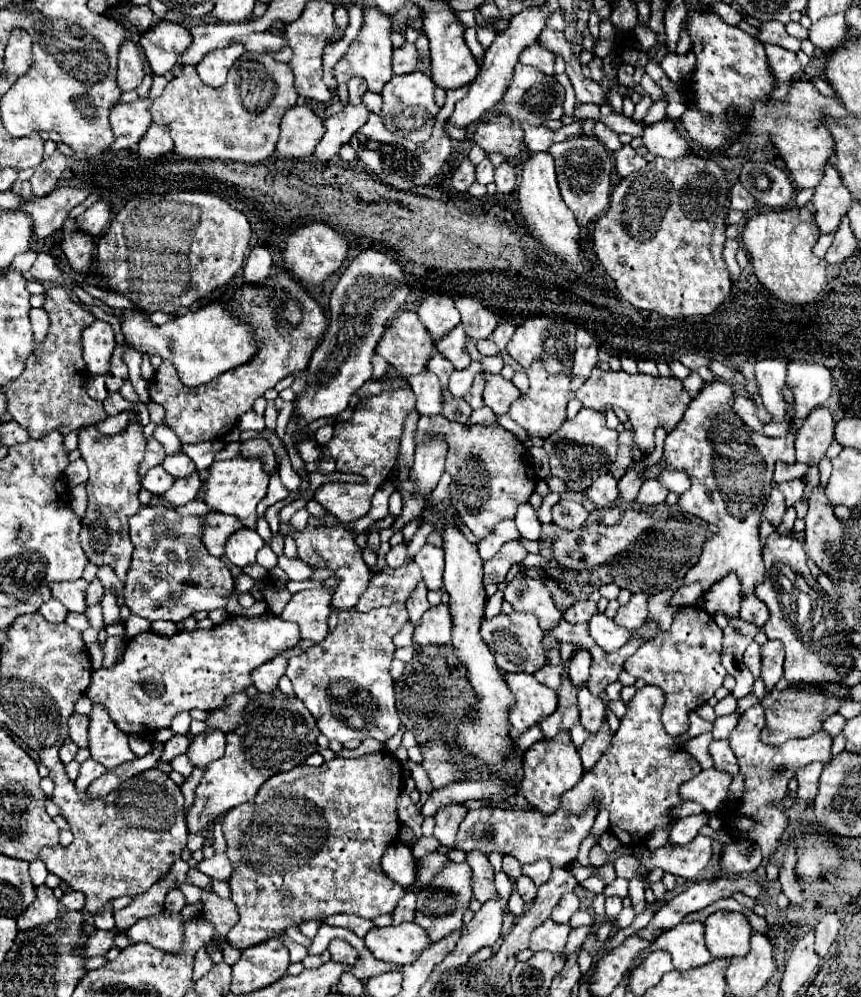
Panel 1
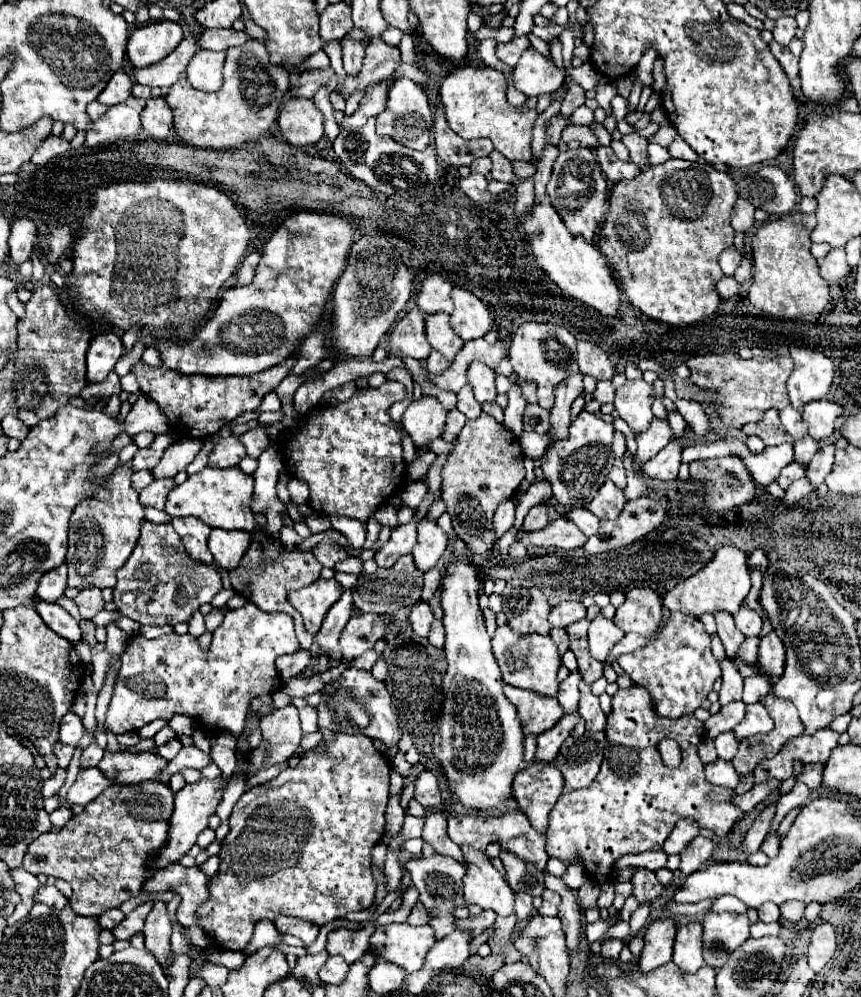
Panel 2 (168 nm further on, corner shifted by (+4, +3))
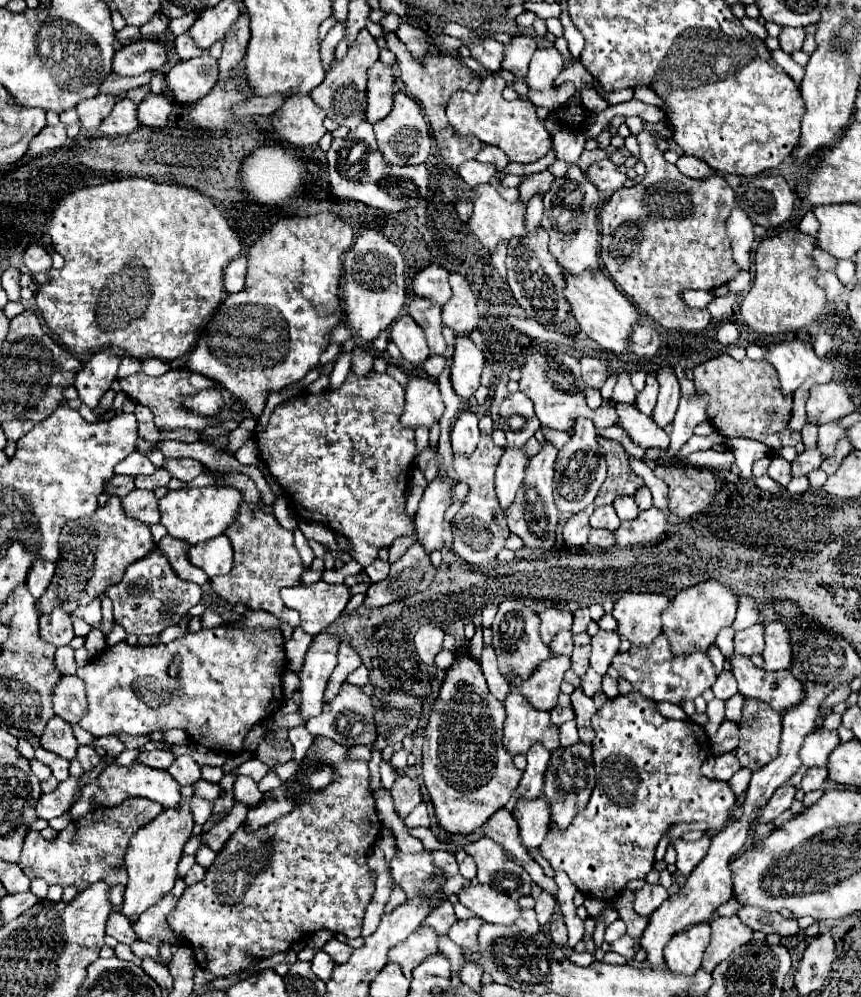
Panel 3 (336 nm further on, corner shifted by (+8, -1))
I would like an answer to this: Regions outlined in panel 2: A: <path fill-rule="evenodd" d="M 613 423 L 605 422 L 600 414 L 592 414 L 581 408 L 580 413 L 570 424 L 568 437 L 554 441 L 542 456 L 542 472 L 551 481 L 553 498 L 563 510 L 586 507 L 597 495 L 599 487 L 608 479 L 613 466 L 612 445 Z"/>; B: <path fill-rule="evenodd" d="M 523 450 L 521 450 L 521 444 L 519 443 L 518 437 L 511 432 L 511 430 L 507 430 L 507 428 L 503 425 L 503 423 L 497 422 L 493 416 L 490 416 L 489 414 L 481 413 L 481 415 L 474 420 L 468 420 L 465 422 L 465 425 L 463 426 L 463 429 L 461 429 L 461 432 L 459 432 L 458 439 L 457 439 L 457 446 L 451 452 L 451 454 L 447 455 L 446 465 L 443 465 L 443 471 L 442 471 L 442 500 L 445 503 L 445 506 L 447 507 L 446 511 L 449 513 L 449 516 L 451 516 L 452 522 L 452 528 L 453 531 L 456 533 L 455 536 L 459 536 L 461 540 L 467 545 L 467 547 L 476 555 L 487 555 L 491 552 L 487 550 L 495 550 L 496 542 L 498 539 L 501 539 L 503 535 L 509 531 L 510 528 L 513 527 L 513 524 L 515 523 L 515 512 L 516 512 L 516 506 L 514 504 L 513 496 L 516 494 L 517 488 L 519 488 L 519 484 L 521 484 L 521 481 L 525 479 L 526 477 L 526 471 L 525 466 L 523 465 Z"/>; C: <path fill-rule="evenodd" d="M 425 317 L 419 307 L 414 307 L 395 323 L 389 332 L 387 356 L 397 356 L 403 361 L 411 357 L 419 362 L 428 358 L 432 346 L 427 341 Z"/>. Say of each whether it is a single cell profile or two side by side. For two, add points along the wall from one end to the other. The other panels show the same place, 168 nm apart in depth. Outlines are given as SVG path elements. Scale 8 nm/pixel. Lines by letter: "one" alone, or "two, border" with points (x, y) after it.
A: one
B: two, border (512, 499), (508, 498), (502, 501), (496, 507), (492, 516), (492, 530), (498, 538)
C: one

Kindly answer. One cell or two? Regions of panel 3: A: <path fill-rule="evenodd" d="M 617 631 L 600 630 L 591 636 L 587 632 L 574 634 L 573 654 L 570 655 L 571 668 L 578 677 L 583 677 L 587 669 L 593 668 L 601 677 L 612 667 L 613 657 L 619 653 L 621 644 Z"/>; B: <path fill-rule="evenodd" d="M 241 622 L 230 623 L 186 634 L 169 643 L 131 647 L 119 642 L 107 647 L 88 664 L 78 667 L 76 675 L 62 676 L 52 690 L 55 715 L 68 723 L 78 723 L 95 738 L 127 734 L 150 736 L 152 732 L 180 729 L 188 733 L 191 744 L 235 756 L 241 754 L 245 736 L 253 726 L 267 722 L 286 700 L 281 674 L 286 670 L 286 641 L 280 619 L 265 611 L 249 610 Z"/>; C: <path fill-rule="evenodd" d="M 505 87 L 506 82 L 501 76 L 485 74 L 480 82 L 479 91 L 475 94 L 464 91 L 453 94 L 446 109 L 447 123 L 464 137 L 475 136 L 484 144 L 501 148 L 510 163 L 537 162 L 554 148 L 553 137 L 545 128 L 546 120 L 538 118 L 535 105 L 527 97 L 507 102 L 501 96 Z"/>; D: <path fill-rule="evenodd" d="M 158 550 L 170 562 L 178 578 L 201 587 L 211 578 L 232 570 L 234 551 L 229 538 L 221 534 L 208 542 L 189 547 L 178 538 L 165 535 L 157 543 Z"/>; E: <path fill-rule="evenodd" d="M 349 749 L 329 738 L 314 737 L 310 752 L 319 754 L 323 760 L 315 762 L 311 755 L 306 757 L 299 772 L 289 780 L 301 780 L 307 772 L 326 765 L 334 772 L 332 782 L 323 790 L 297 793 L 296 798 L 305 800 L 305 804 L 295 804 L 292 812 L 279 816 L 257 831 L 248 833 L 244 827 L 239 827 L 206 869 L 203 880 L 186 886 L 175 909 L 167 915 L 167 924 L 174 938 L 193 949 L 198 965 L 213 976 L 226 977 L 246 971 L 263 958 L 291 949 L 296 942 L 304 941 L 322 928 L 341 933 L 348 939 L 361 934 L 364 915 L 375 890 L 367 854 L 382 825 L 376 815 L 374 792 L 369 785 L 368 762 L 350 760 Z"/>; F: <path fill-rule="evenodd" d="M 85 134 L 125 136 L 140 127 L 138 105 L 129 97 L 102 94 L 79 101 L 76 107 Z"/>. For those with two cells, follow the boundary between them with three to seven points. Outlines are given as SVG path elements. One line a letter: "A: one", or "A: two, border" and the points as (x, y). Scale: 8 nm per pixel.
A: two, border (592, 638), (589, 655), (590, 667)
B: two, border (76, 674), (85, 687), (86, 700), (86, 709), (78, 723)
C: one
D: two, border (190, 547), (186, 552), (186, 557), (210, 578)
E: one
F: two, border (117, 98), (111, 111), (98, 125), (97, 132)

